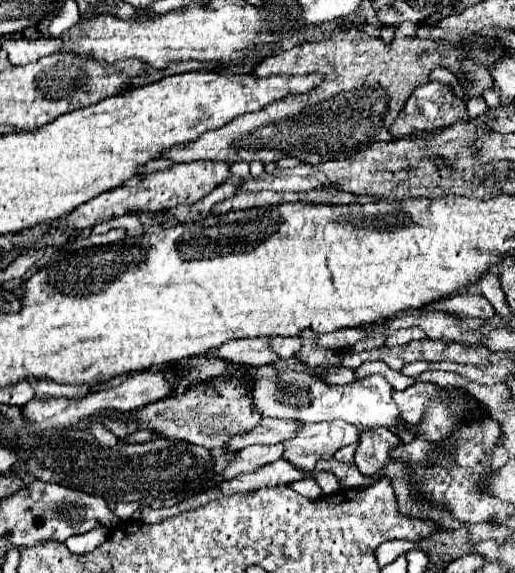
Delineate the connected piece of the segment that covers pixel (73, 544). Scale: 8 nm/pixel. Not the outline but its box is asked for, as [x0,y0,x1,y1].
[64,528,108,554]

